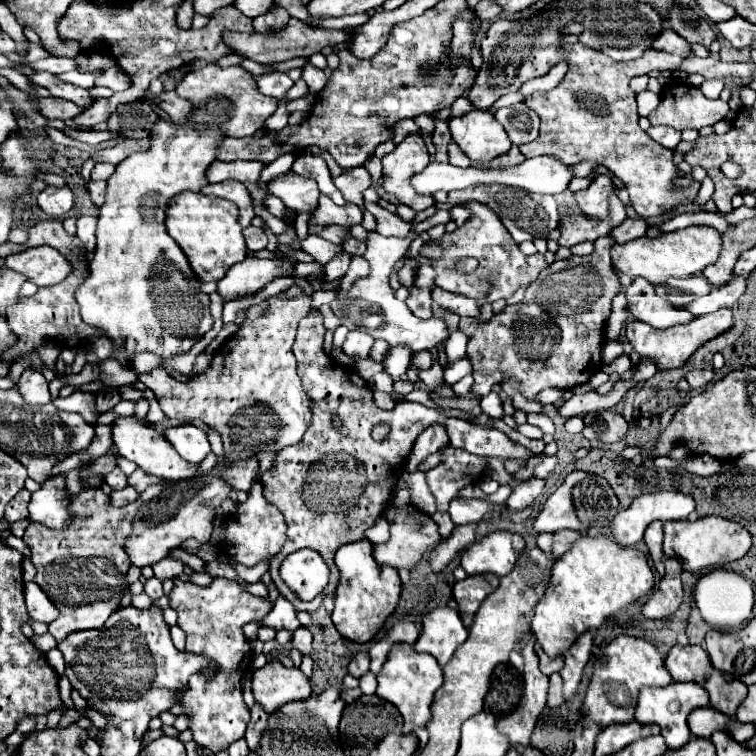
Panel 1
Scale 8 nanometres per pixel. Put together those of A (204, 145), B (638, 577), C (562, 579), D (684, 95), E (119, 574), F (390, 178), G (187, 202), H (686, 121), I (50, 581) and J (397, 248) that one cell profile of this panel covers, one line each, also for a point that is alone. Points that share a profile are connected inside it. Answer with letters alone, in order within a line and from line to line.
A
B C
D H
E I
F
G
J

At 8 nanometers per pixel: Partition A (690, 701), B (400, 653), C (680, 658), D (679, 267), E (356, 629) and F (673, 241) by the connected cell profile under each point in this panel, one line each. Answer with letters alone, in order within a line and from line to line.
A
B
C
D F
E

